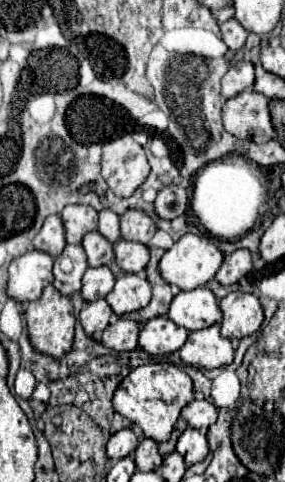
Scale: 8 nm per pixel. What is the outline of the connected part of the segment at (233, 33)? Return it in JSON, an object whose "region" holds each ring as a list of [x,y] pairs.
{"region":[[[235,18],[221,24],[221,38],[231,50],[241,50],[245,46],[247,36],[249,36],[249,32]]]}

